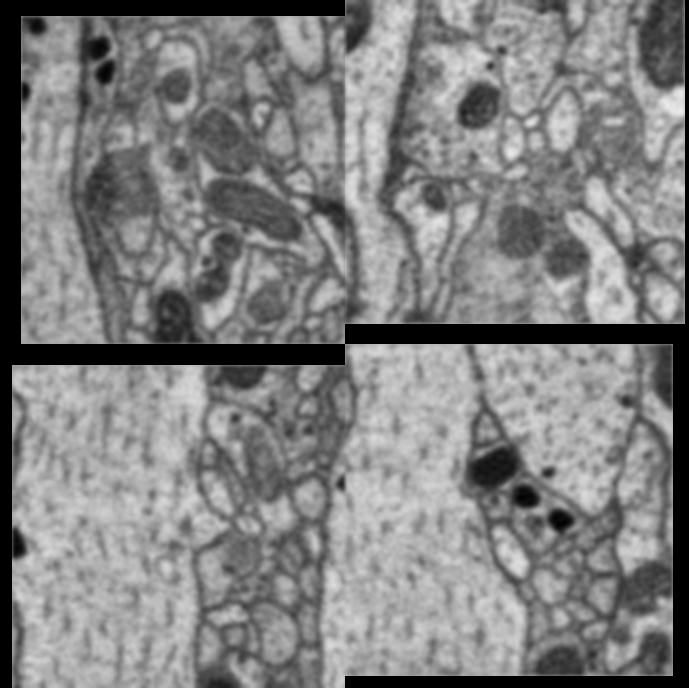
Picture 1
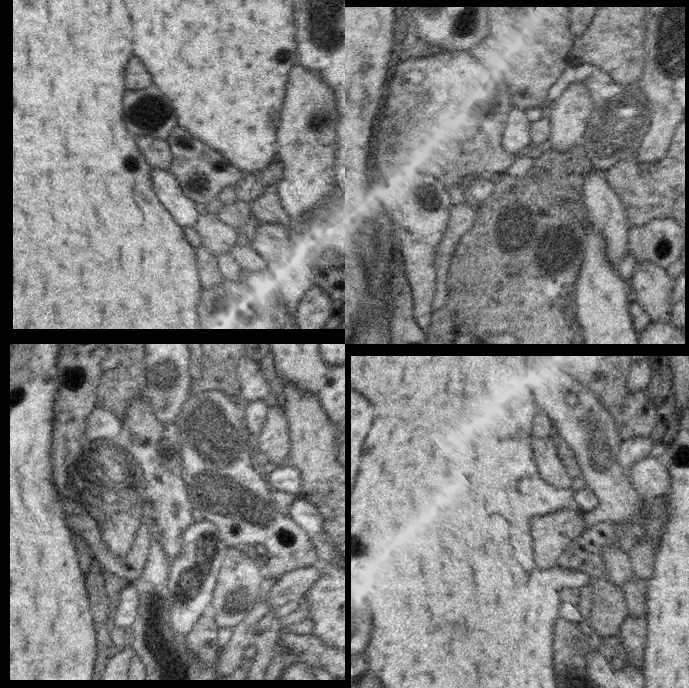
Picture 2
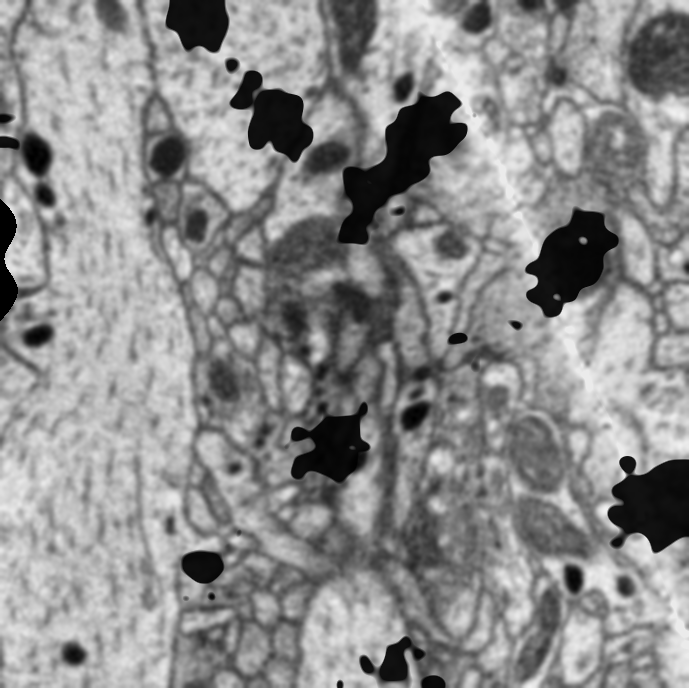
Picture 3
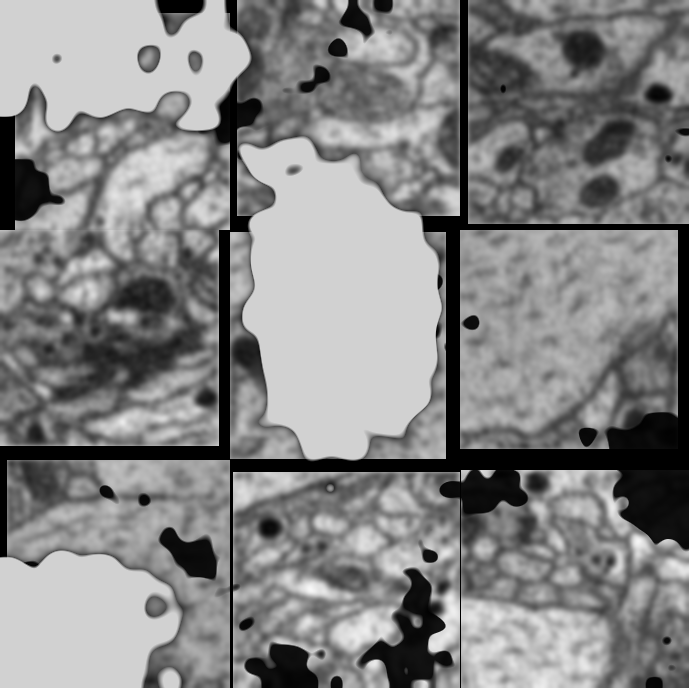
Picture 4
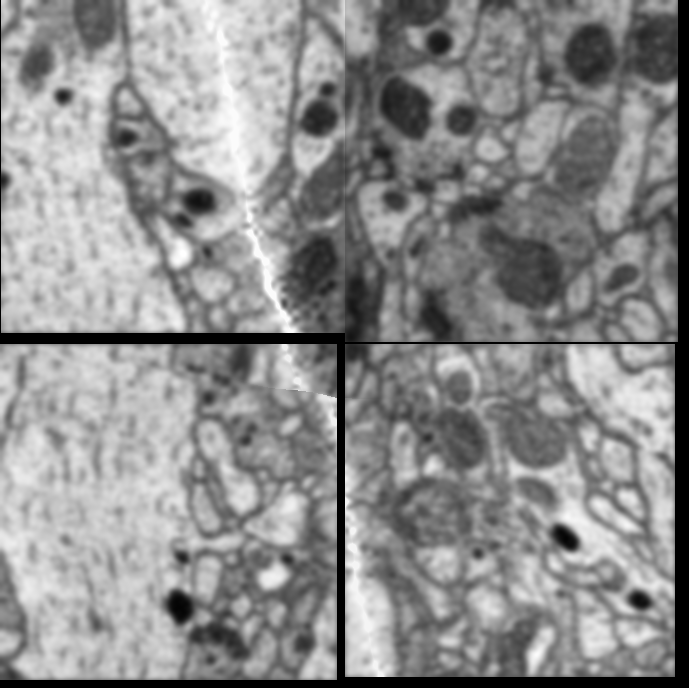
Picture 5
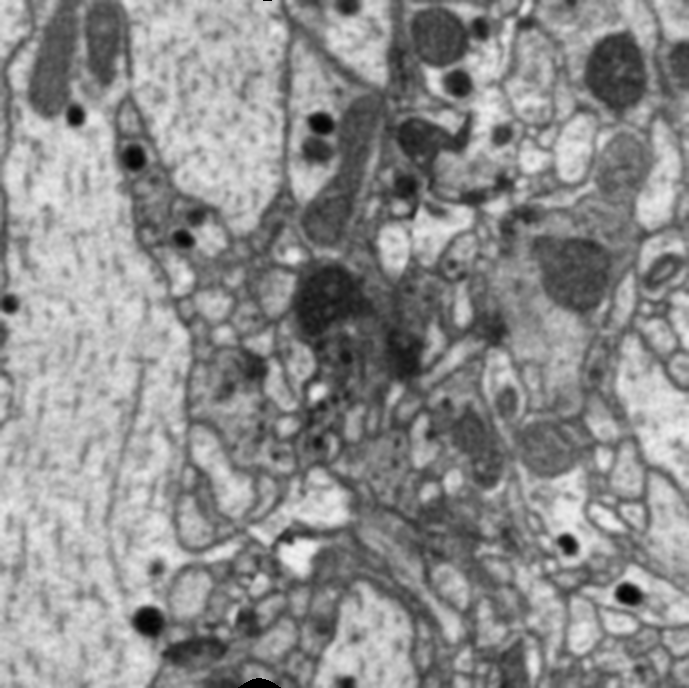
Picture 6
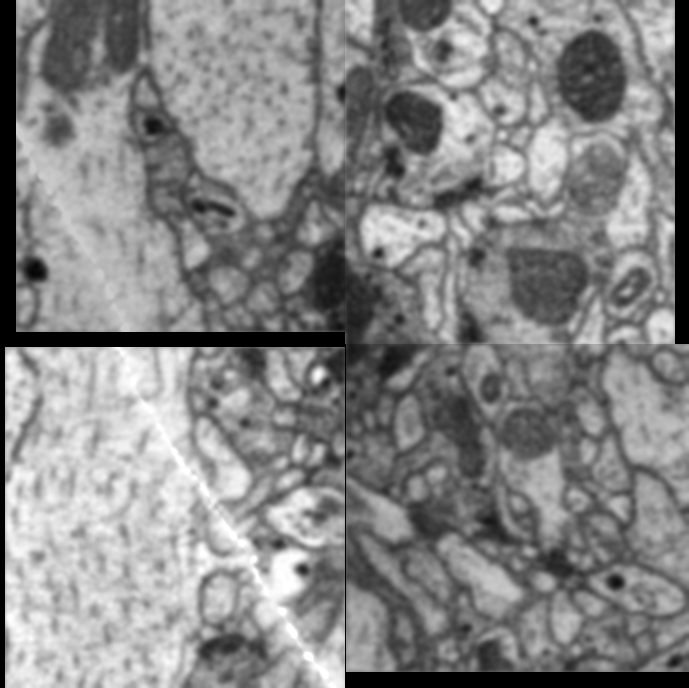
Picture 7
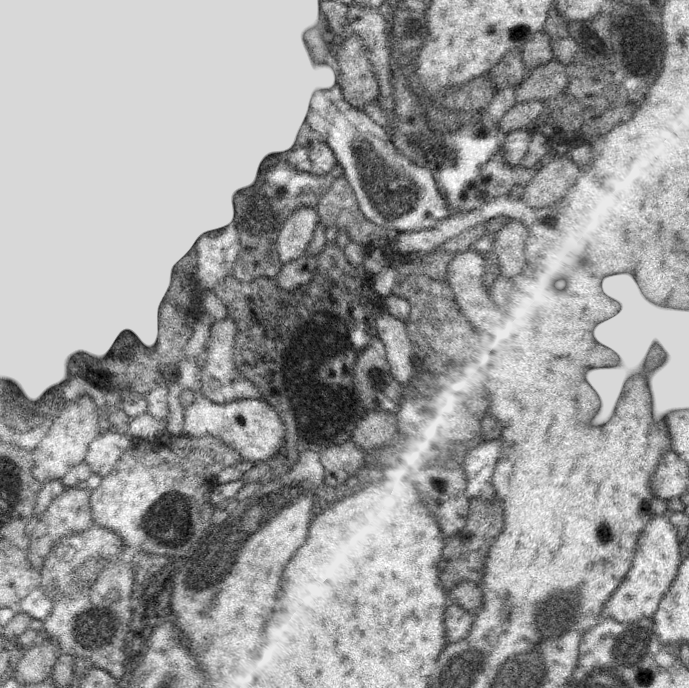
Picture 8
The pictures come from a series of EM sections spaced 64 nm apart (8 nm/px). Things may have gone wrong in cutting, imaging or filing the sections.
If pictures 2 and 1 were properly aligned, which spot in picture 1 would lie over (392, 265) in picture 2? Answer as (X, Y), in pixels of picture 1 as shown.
(396, 263)

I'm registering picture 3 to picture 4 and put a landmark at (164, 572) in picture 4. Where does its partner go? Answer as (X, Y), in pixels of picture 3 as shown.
(73, 456)

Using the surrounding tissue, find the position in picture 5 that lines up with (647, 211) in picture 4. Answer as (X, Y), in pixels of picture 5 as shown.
(495, 68)

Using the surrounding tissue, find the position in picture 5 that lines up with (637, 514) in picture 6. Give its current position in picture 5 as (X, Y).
(635, 505)

